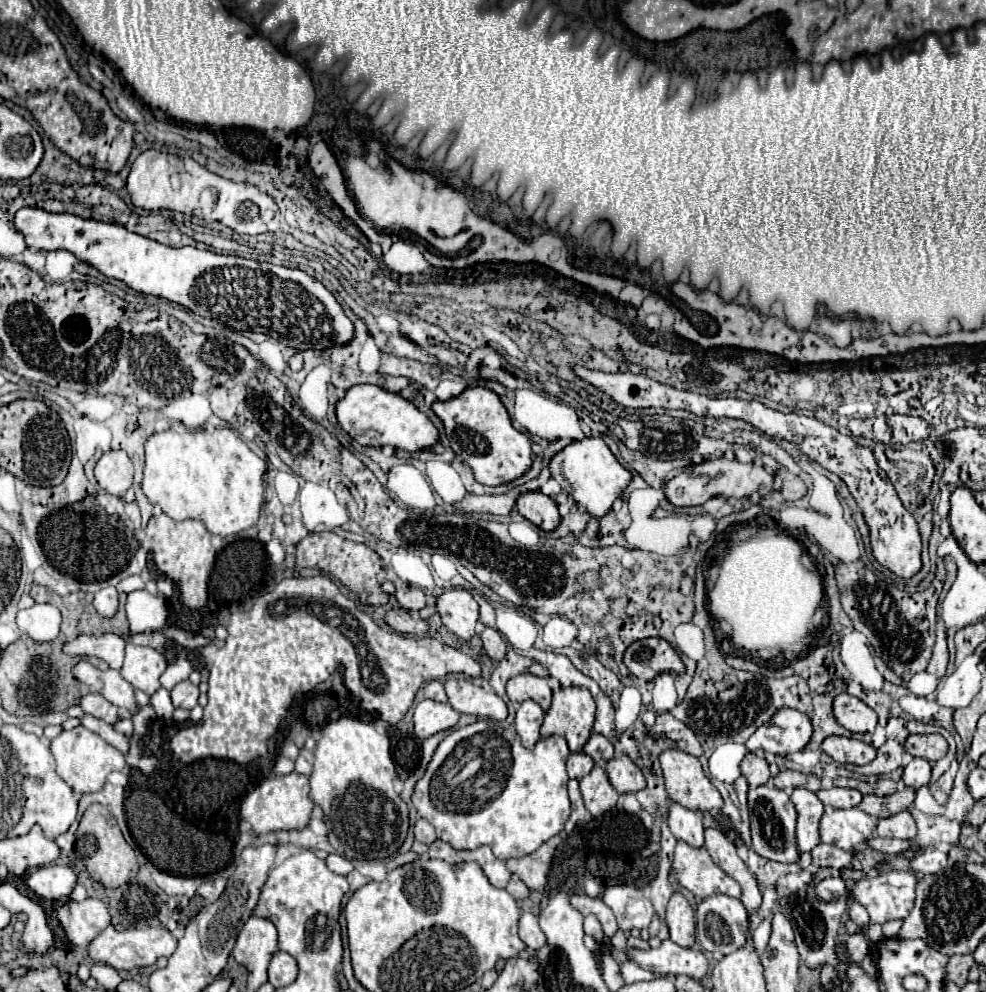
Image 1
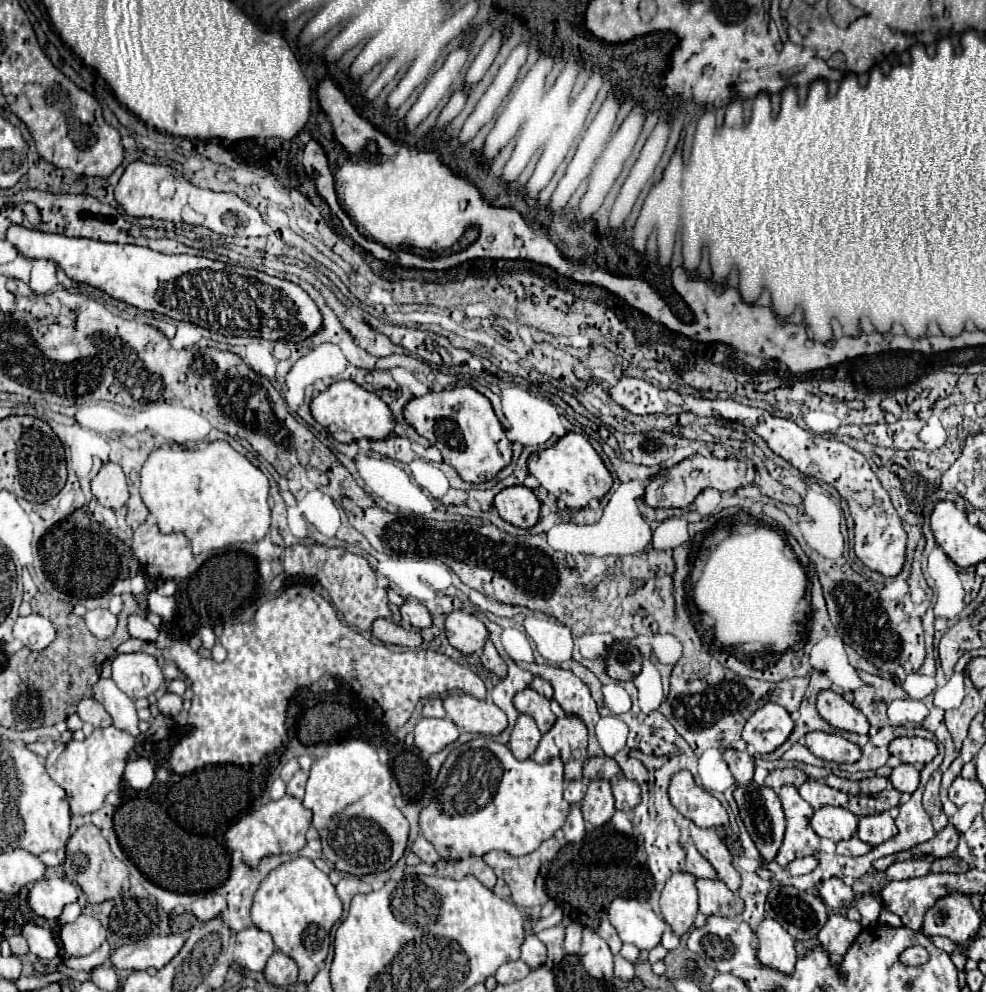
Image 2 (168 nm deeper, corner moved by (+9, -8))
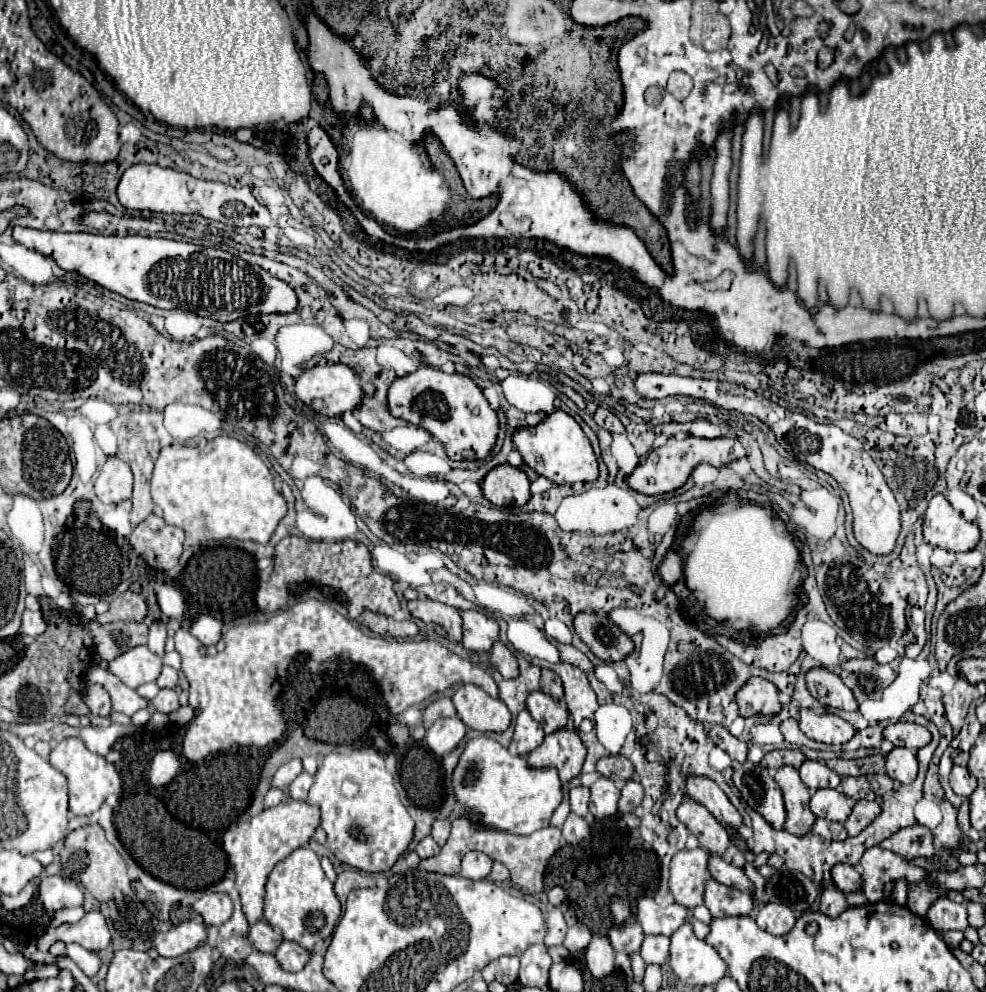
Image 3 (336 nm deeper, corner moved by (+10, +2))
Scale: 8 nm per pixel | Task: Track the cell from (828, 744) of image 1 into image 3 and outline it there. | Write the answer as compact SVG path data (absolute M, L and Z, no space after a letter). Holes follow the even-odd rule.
M800 709L800 729L814 741L828 745L842 745L854 737L854 727L838 715L816 713L814 709Z

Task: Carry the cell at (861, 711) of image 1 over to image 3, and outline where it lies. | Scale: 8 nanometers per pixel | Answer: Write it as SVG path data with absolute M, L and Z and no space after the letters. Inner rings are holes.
M814 667L806 673L806 687L812 697L816 697L822 705L836 707L842 711L856 711L858 701L852 691L842 683L842 679L824 667Z

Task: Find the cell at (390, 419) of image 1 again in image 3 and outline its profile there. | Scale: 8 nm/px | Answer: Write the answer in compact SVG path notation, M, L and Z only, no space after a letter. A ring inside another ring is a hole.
M326 363L326 365L314 365L310 369L304 369L302 375L296 379L294 391L300 401L304 401L308 407L316 409L318 413L326 417L338 417L344 411L356 409L364 395L362 385L356 379L356 373L348 365L342 365L342 363Z

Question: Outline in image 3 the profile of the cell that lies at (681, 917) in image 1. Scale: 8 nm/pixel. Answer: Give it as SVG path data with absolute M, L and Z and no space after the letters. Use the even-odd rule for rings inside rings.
M682 849L674 855L670 865L670 891L674 901L694 909L704 903L704 887L710 879L708 849Z

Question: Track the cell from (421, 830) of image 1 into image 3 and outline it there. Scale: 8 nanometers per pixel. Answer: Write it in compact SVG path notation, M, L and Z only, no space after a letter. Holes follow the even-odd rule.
M424 837L424 839L418 843L416 853L420 855L420 859L428 859L428 857L432 857L432 855L438 855L438 853L440 853L440 847L438 847L438 843L436 843L432 837Z

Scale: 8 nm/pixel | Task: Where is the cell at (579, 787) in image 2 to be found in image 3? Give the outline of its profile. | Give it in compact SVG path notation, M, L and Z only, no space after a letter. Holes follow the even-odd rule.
M574 787L574 789L570 789L572 813L576 813L580 817L586 817L588 815L588 801L590 801L588 787Z

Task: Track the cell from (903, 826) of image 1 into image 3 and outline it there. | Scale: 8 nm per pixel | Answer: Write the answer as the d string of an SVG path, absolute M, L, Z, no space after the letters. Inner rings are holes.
M860 799L860 801L856 801L848 819L844 821L844 829L848 831L848 835L858 835L864 827L868 827L874 821L874 817L878 813L880 813L880 801Z

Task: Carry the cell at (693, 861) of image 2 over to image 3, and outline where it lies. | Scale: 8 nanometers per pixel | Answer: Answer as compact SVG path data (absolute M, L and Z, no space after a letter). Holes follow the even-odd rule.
M718 855L710 857L708 869L710 869L712 877L718 883L722 883L726 887L734 887L738 891L750 891L750 893L754 893L754 883L742 873L742 869L738 869L738 867L734 867L730 863L724 863Z

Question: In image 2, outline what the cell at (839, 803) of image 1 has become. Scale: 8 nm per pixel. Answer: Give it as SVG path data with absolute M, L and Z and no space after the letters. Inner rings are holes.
M807 779L801 787L799 787L799 795L811 803L811 807L823 807L823 805L833 805L833 807L845 807L847 805L847 795L841 791L831 789L829 785L825 785L823 781L815 781L815 779Z

